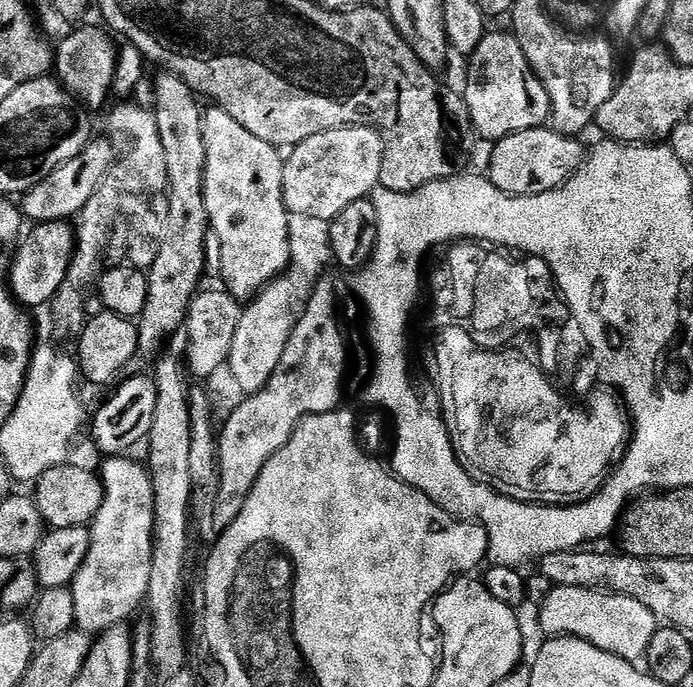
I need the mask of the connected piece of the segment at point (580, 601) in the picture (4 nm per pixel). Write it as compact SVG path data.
M553 587L546 602L538 605L538 612L545 637L573 636L593 644L598 650L633 662L643 661L647 657L650 638L654 638L658 627L656 616L650 614L642 602L599 588Z

